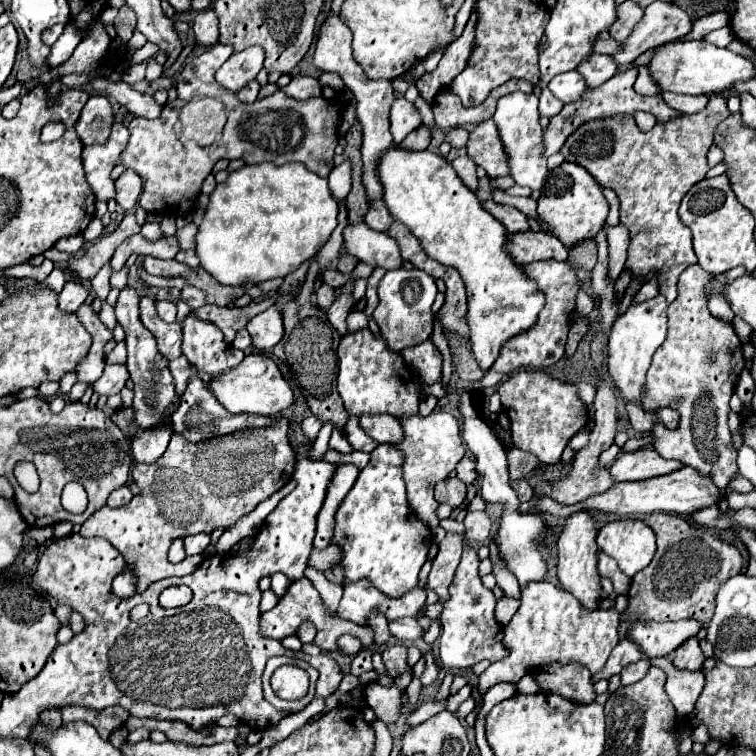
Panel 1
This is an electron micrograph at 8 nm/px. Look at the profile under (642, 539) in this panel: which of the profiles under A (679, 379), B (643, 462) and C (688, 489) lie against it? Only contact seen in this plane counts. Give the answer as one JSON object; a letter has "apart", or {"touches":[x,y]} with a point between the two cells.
{"A":"apart","B":"apart","C":{"touches":[631,515]}}

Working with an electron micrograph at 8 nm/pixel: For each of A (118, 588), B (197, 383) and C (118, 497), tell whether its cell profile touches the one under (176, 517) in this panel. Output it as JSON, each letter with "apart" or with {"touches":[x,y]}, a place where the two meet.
{"A":{"touches":[133,577]},"B":{"touches":[228,433]},"C":{"touches":[120,505]}}

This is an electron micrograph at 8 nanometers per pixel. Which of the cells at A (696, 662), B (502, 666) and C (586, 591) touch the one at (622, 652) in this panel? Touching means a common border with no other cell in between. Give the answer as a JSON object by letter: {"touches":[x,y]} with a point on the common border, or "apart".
{"A":"apart","B":{"touches":[607,659]},"C":"apart"}

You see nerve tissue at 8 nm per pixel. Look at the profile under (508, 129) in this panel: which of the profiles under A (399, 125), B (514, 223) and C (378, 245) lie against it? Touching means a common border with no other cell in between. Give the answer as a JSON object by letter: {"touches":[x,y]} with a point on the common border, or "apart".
{"A":"apart","B":"apart","C":"apart"}

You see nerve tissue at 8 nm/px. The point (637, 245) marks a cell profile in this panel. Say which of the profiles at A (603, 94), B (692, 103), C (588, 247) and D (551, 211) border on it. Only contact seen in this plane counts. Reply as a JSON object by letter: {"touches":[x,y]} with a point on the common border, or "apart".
{"A":{"touches":[593,119]},"B":{"touches":[700,111]},"C":"apart","D":{"touches":[587,171]}}

